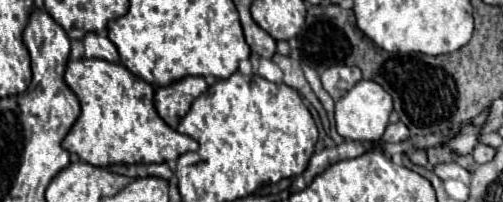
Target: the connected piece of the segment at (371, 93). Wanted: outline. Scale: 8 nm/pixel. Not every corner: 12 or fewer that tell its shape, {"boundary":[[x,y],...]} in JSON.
{"boundary":[[362,79],[336,103],[346,141],[376,143],[392,97]]}

